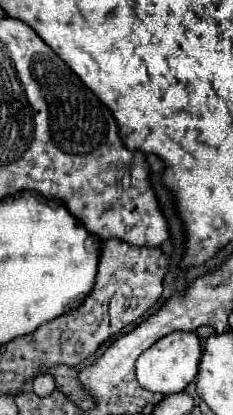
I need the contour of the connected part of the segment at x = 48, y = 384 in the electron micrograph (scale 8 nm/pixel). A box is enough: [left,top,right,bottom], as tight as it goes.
[33,374,55,396]

